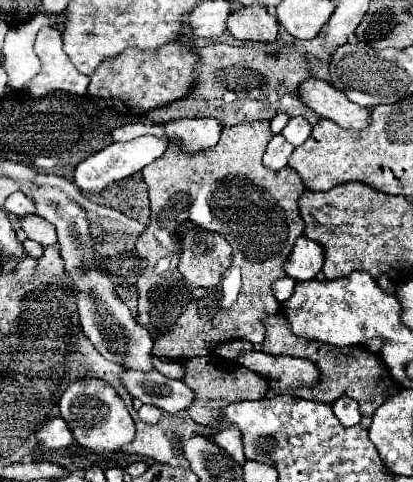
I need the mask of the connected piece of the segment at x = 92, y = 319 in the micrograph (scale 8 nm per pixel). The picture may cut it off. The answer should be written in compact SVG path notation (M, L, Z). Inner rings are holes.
M31 185L27 189L27 197L33 201L33 205L37 209L35 215L53 223L57 229L59 253L65 263L65 271L69 273L69 277L75 285L75 299L77 299L77 307L79 307L79 325L81 325L83 333L89 337L89 341L95 345L95 349L105 359L109 359L121 367L127 367L127 369L139 369L139 371L153 369L151 333L135 321L129 307L119 299L111 277L105 275L105 271L95 267L95 261L97 261L95 241L91 237L91 227L89 227L85 209L57 187Z

